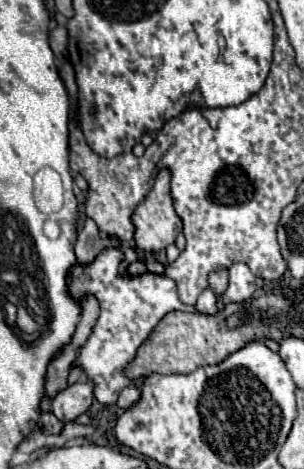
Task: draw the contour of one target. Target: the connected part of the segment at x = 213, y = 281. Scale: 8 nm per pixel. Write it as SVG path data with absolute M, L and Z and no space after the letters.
M220 270L216 274L210 274L210 286L218 292L224 294L226 286L228 286L228 270Z

